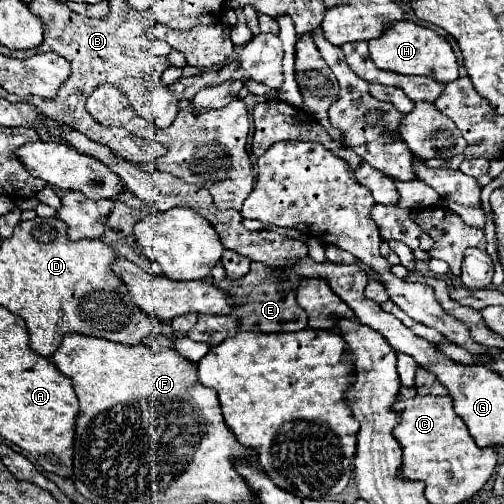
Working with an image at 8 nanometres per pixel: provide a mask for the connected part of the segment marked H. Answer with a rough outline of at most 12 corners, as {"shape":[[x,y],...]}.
{"shape":[[396,21],[368,45],[374,65],[450,83],[460,73],[446,37]]}

